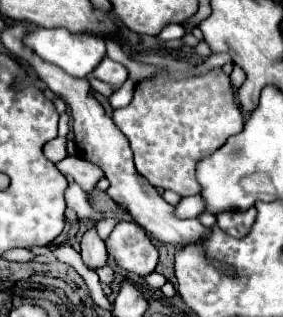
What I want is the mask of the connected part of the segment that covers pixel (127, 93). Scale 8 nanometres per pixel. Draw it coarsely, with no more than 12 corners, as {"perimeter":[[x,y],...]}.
{"perimeter":[[128,79],[111,97],[113,109],[126,107],[133,98],[135,83]]}

